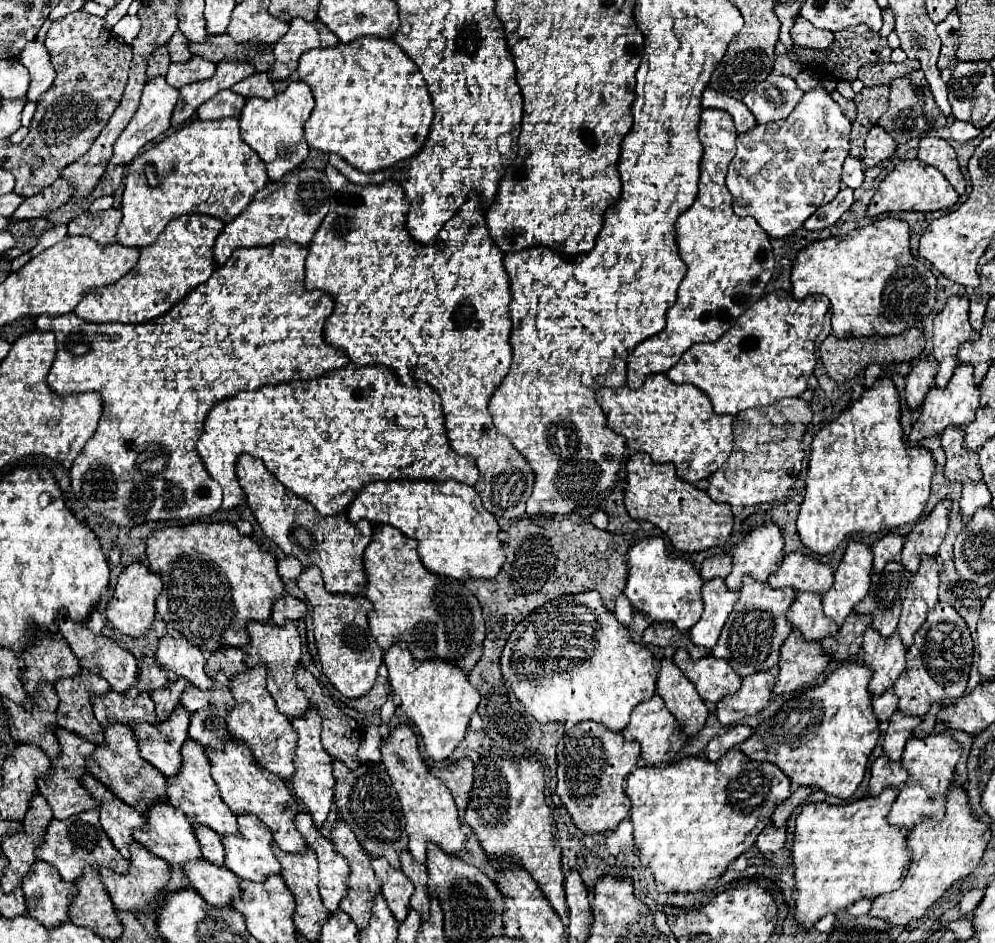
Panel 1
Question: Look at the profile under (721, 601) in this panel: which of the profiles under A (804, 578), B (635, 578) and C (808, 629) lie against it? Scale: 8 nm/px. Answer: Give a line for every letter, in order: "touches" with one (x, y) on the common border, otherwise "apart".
A: apart
B: touches (703, 607)
C: apart

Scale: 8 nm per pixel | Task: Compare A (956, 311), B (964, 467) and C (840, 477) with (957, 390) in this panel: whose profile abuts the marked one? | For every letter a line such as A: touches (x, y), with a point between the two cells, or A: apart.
A: touches (948, 381)
B: touches (951, 426)
C: touches (910, 446)

